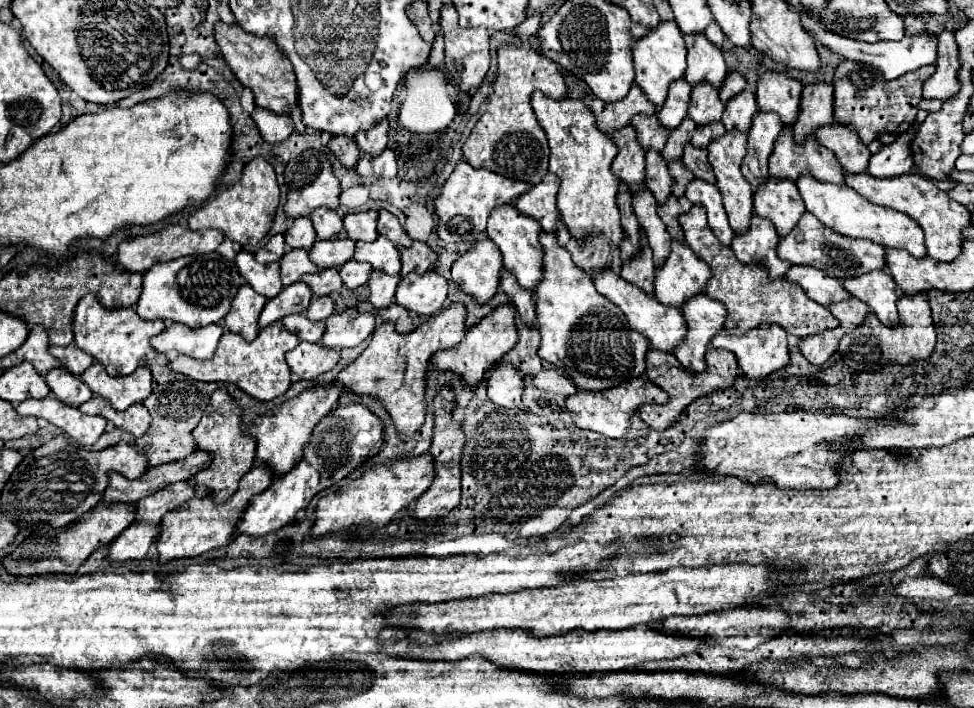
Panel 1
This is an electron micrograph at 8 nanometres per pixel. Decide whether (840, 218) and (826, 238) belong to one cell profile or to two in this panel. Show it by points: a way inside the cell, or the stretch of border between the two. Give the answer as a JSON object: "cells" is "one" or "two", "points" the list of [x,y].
{"cells":"two","points":[[806,212],[812,213],[820,223],[823,223],[828,229],[840,233],[840,235],[856,239],[869,239],[881,245],[885,250]]}

